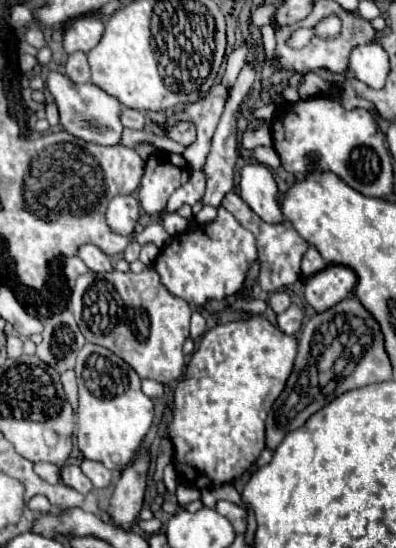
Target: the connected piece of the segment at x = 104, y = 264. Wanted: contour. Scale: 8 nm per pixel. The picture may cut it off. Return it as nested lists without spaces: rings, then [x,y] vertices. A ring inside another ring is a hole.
[[[83,244],[77,250],[77,256],[87,264],[89,270],[93,272],[109,272],[113,270],[111,266],[111,258],[107,254],[103,254],[99,248],[95,248],[93,244]]]

